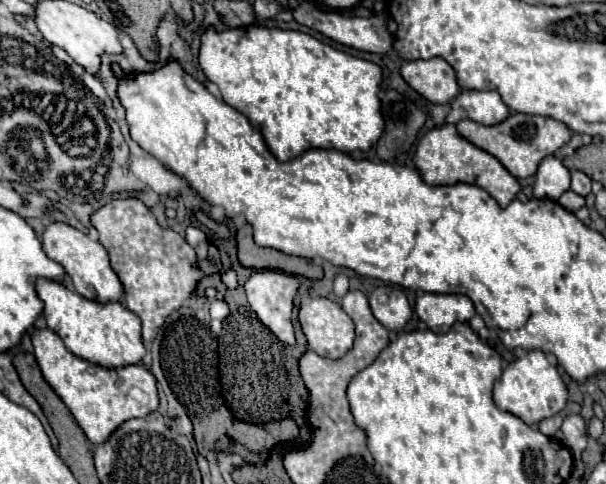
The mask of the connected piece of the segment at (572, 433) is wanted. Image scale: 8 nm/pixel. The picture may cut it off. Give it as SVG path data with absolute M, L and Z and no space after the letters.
M580 414L566 416L564 424L560 428L566 436L566 448L572 452L572 456L578 460L582 450L586 448L586 422L582 420Z

